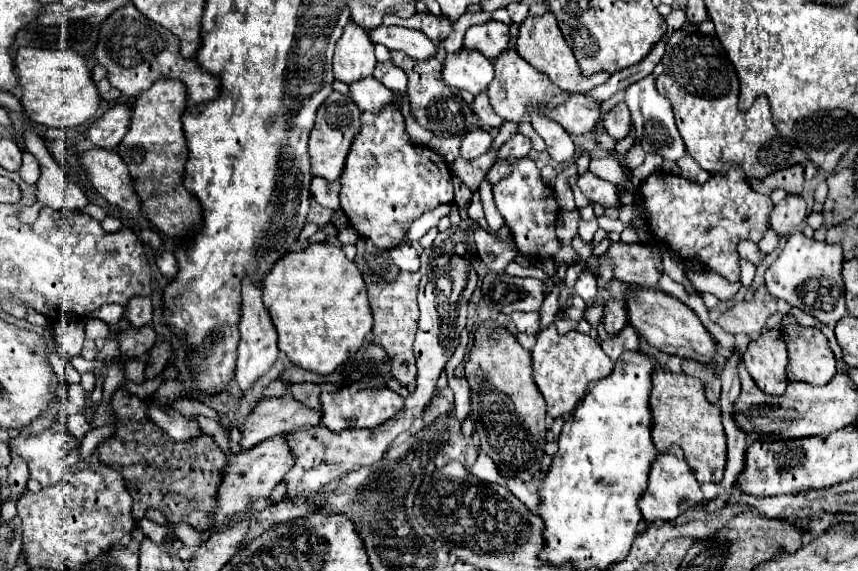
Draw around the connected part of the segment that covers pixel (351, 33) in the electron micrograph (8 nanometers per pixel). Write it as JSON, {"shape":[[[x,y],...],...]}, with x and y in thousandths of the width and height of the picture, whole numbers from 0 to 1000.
{"shape":[[[406,40],[401,47],[396,72],[392,75],[389,135],[394,142],[410,145],[431,135],[436,117],[438,117],[436,75],[431,72],[429,58],[422,47]]]}

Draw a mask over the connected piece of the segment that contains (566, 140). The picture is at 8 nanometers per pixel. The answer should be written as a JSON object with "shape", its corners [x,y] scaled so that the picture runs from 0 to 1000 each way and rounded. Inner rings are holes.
{"shape":[[[620,201],[618,215],[620,215],[622,229],[634,243],[636,264],[648,285],[657,285],[657,282],[667,278],[669,250],[667,250],[667,240],[662,233],[657,233],[655,219],[648,219],[648,212],[632,205],[632,201]]]}

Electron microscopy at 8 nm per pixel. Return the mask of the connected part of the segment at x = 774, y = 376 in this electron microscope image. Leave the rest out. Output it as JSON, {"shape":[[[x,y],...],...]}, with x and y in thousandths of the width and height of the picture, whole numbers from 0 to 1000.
{"shape":[[[904,576],[876,594],[872,611],[865,625],[874,660],[893,692],[909,692],[914,688],[918,664],[916,664],[916,639],[918,618],[916,604]]]}

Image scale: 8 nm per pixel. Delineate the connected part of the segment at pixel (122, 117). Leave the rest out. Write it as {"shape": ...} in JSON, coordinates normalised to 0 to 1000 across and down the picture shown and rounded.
{"shape":[[[133,184],[105,219],[103,243],[112,257],[133,261],[142,247],[145,229],[149,229],[149,212],[152,212],[149,184]]]}

